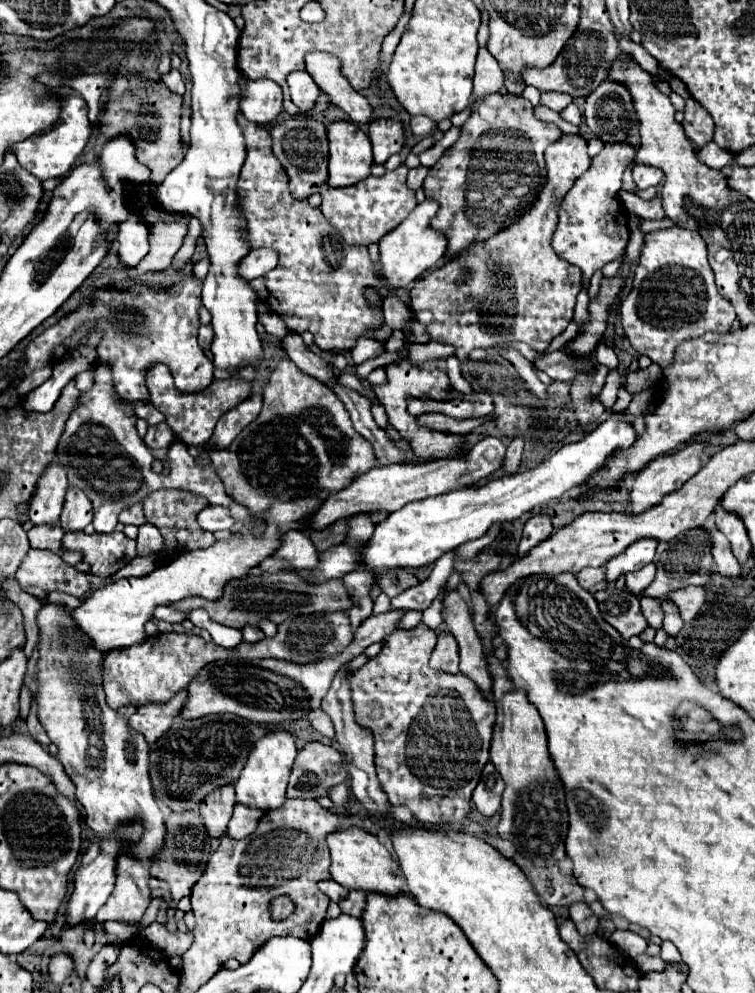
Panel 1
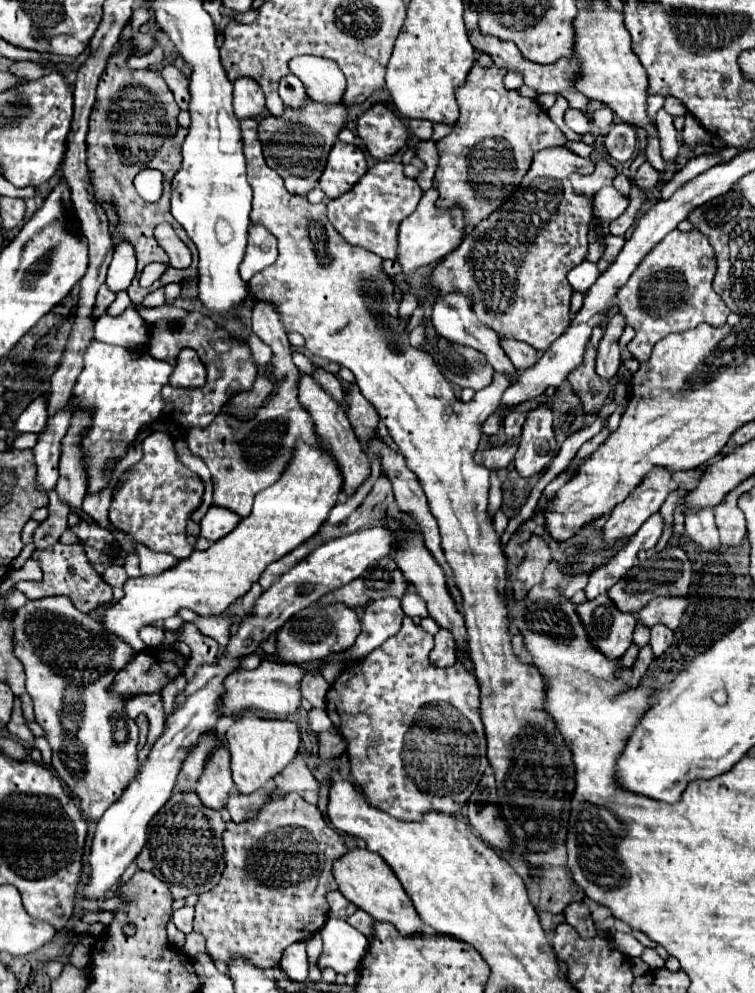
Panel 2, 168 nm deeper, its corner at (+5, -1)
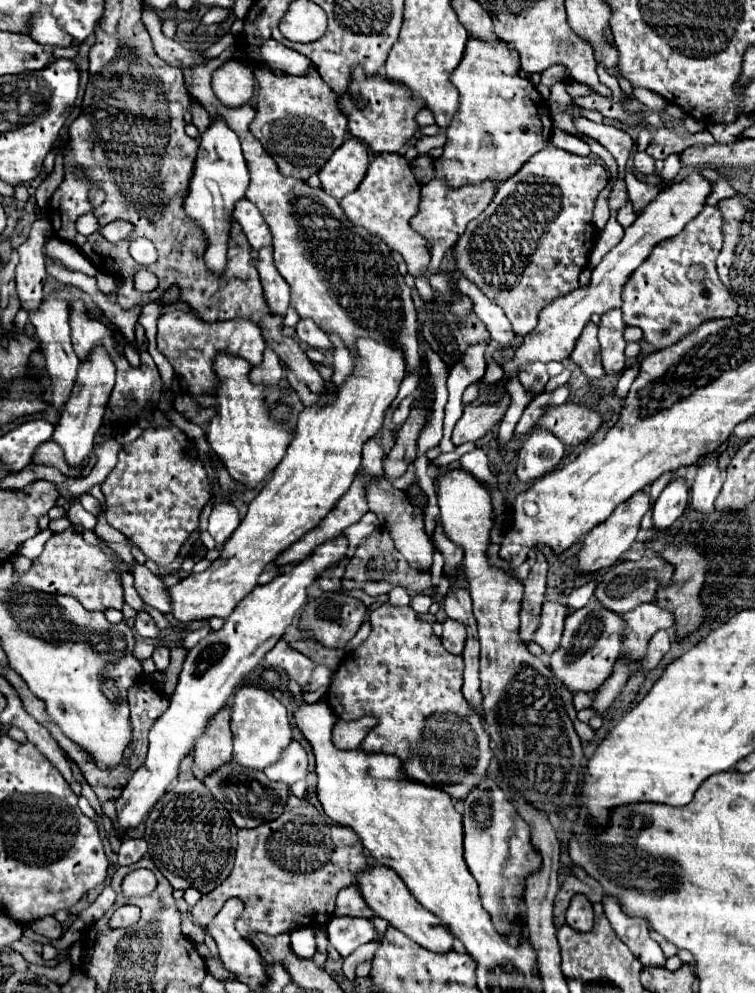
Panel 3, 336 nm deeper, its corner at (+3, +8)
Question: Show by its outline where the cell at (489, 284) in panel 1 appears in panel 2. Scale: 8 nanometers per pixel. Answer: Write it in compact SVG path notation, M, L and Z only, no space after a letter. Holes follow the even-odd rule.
M566 146L544 148L534 154L534 162L526 174L526 180L522 180L522 188L518 188L498 210L494 210L486 222L480 222L474 230L468 230L462 244L452 250L452 254L442 258L428 278L428 290L434 296L460 292L472 300L474 314L480 314L480 320L484 320L484 324L496 334L528 342L540 352L548 350L570 324L570 296L574 290L566 274L586 260L588 232L594 218L590 202L576 196L570 184L570 174L590 174L592 170L594 162L590 158L582 158Z

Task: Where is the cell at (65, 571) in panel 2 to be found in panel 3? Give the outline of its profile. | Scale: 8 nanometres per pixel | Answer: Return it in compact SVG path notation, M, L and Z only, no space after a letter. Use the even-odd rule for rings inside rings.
M68 527L62 533L54 533L46 541L42 555L34 559L32 567L20 577L20 581L36 591L72 595L88 611L106 611L106 609L120 611L124 605L118 565L110 555L102 551L100 545L88 545L74 527Z

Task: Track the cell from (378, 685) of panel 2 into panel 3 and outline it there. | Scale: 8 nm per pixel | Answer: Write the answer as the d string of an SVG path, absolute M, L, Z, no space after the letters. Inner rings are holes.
M382 605L372 611L370 625L372 633L368 639L356 647L334 671L328 689L328 705L340 719L360 719L364 715L374 715L380 723L364 739L364 751L398 755L404 761L408 775L420 779L420 783L444 789L454 799L464 799L484 779L492 759L492 749L490 737L484 729L484 723L480 721L480 713L476 713L462 695L462 657L448 653L434 635L432 625L420 621L412 607Z

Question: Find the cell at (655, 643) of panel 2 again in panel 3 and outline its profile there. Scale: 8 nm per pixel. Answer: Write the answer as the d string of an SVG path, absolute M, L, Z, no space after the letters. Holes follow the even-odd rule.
M660 631L652 637L652 641L648 643L648 653L644 659L644 669L652 671L658 667L658 663L662 661L662 657L668 653L670 649L670 635L666 631Z

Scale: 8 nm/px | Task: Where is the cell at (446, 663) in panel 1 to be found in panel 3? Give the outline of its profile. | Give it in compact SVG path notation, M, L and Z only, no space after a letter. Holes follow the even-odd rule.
M446 619L444 621L442 645L454 655L462 655L464 643L466 643L466 627L456 619Z

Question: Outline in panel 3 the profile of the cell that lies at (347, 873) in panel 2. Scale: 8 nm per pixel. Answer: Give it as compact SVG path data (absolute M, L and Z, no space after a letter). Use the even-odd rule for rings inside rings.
M374 867L358 877L360 891L366 899L366 903L374 909L374 913L382 919L386 919L392 927L402 931L406 937L416 941L420 947L430 949L434 953L448 953L454 949L454 935L448 931L448 925L444 925L436 915L432 915L428 909L424 909L408 891L404 881L388 867Z

